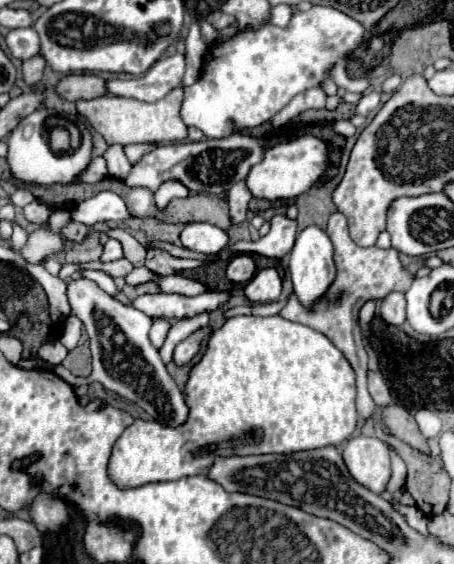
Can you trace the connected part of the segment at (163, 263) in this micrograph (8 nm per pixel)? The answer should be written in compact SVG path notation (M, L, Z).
M149 249L145 260L145 266L156 274L167 276L179 273L181 270L194 269L206 263L218 261L215 256L209 256L206 261L184 259L174 257L160 249Z

